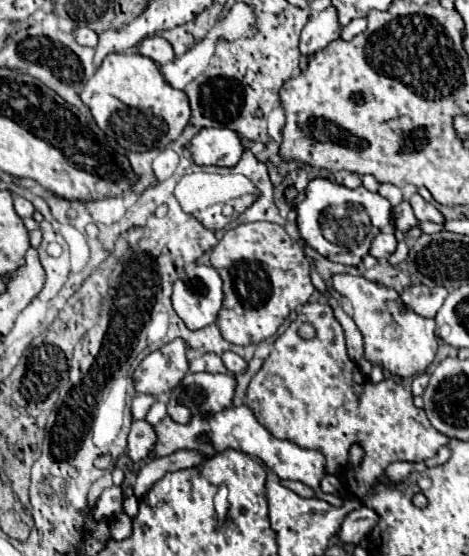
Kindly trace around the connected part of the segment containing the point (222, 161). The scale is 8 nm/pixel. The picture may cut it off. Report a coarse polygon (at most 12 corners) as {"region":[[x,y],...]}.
{"region":[[209,127],[187,151],[197,165],[235,167],[245,151],[239,133]]}

